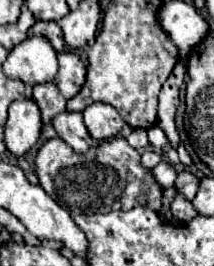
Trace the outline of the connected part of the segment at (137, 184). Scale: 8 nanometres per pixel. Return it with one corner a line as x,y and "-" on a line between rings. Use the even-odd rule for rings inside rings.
55,137
49,139
37,153
35,157
35,173
39,177
41,187
51,195
63,209
69,213
109,213
113,209
131,209
135,203
137,205
149,205
149,209
159,211
163,203
163,187
159,181
153,177
151,169
141,165
141,153
133,149
123,137
111,137
105,141
99,141
95,147
91,147
85,153
75,153
63,139

